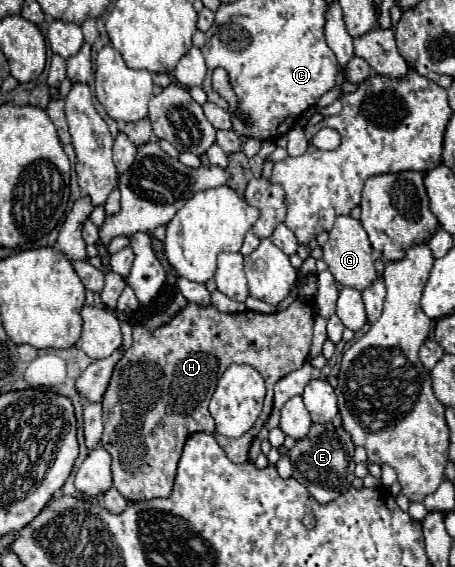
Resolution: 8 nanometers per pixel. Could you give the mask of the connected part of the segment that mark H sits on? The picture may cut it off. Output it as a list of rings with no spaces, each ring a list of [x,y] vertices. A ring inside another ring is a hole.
[[[308,275],[306,283],[300,287],[298,299],[284,311],[270,315],[254,311],[228,315],[220,313],[214,305],[198,307],[188,303],[170,323],[158,327],[156,331],[148,331],[142,325],[134,327],[134,343],[116,363],[102,399],[102,447],[112,457],[114,487],[124,499],[136,503],[168,497],[174,487],[182,447],[186,439],[198,431],[212,433],[230,461],[248,461],[248,449],[272,411],[274,383],[300,369],[308,357],[316,315],[310,305],[314,295],[316,275]],[[232,363],[254,367],[264,377],[268,389],[264,409],[256,425],[238,439],[218,435],[208,411],[216,383]]]

